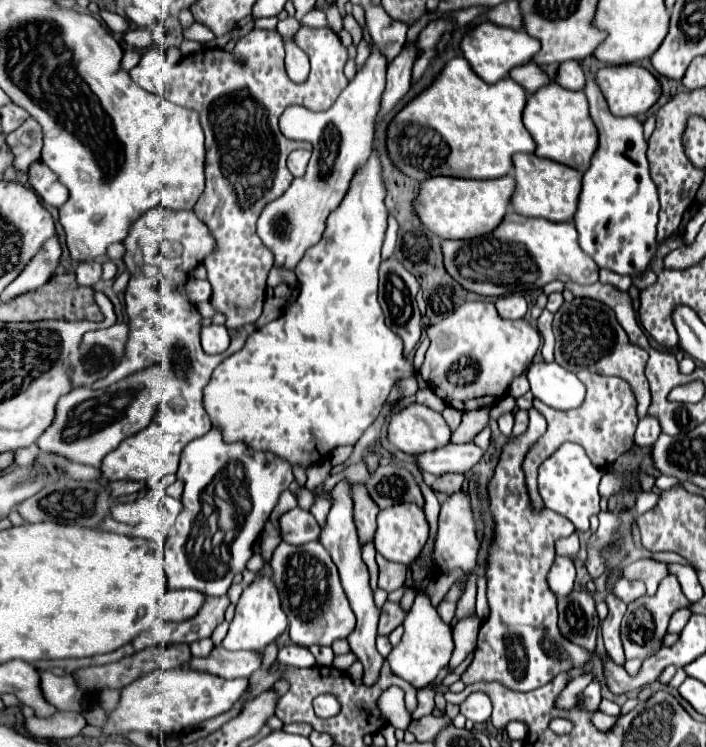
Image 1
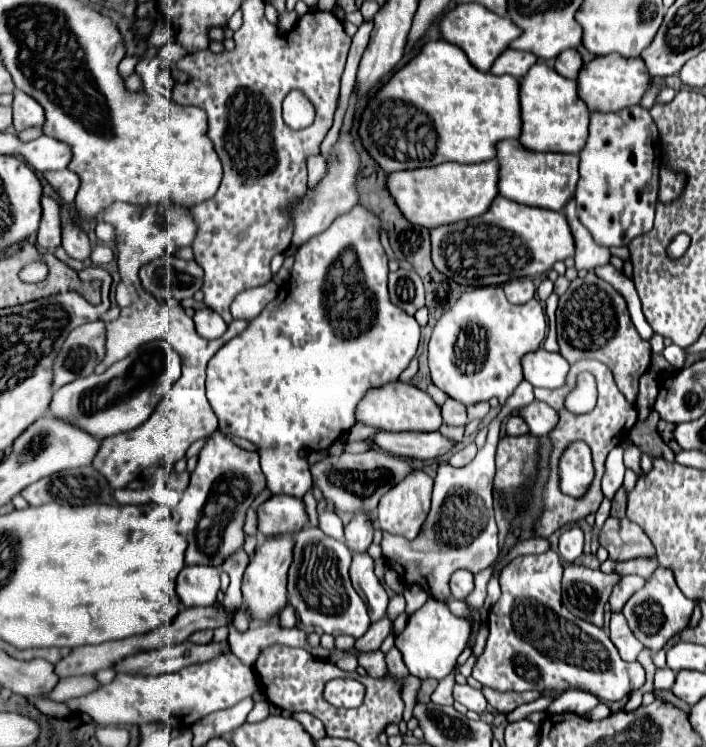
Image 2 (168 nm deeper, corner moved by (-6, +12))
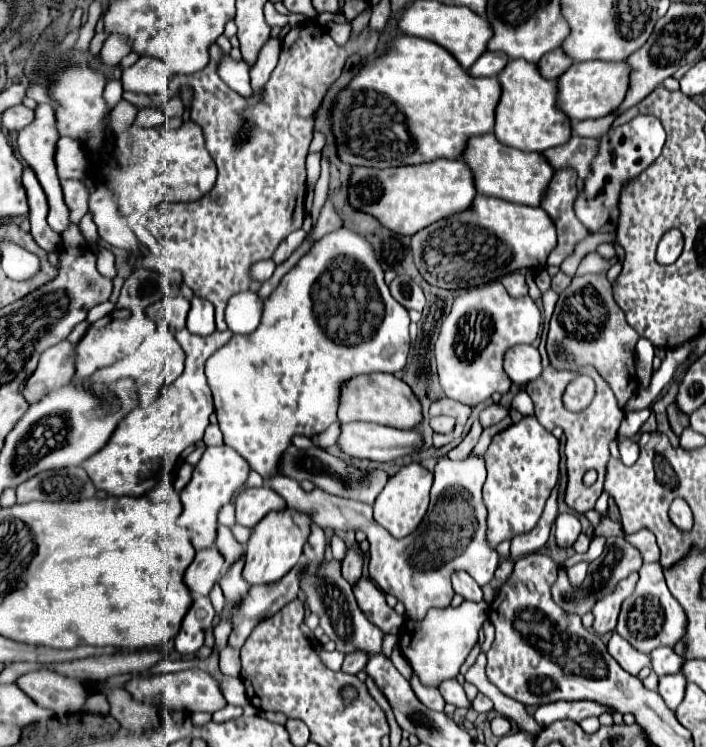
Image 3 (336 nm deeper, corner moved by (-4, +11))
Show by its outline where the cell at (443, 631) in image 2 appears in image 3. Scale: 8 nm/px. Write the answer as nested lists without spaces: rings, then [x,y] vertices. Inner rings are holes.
[[[462,601],[460,607],[430,609],[422,621],[406,621],[398,633],[398,647],[412,665],[414,673],[424,685],[438,687],[444,679],[454,679],[460,673],[470,649],[478,641],[478,629],[486,621],[488,605],[484,601]]]

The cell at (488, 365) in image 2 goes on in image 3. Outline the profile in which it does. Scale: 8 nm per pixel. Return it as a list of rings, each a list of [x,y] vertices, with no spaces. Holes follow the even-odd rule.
[[[500,281],[474,287],[454,299],[450,315],[439,323],[434,356],[440,387],[446,397],[464,405],[478,405],[492,397],[492,393],[506,393],[512,387],[504,371],[504,355],[514,345],[534,343],[540,335],[542,313],[538,305],[526,295],[512,299]]]

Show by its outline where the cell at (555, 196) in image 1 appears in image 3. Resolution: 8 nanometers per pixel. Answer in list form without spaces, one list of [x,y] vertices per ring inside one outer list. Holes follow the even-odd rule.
[[[494,135],[472,137],[470,145],[466,147],[464,159],[470,165],[470,169],[474,169],[474,181],[478,185],[478,193],[530,207],[542,205],[548,185],[556,173],[542,153],[522,153],[514,147],[502,145],[500,141],[496,141]]]

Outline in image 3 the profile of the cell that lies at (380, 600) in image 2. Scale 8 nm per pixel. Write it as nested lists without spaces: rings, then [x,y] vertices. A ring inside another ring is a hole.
[[[360,577],[354,583],[354,595],[356,595],[356,601],[358,601],[362,613],[376,627],[380,627],[384,633],[394,633],[394,635],[398,633],[398,629],[404,623],[404,617],[388,607],[384,593],[368,577]]]

